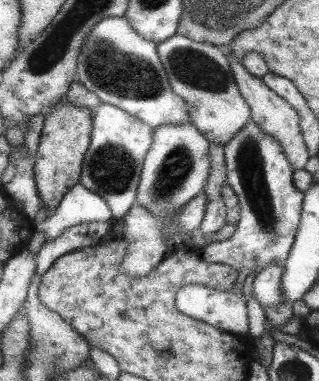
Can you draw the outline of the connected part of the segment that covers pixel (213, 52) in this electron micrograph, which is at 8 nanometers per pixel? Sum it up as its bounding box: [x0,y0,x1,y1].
[156,32,250,147]

